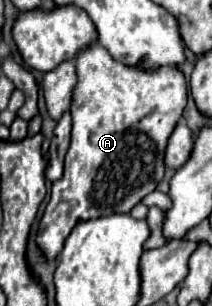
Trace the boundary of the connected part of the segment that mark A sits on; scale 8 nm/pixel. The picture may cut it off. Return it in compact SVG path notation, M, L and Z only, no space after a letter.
M93 42L81 50L75 58L77 68L77 86L71 100L73 116L73 134L71 146L65 156L65 172L59 180L53 182L51 200L43 212L37 232L37 248L45 260L55 260L63 248L65 238L73 226L81 220L109 216L115 212L129 212L139 204L149 192L157 188L165 172L165 140L173 132L173 124L183 114L187 106L187 84L181 70L175 66L159 66L155 70L145 70L141 66L127 66L119 60L113 60L101 44Z

